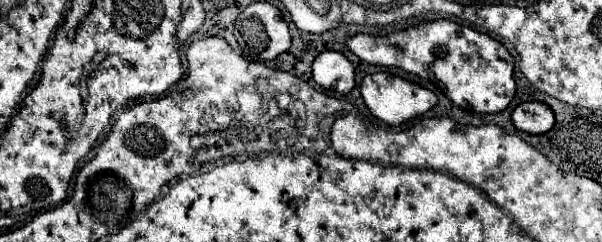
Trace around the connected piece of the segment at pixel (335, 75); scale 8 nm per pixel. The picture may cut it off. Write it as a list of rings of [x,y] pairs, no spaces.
[[[322,52],[312,64],[312,76],[322,88],[348,94],[354,88],[354,66],[340,52]]]

